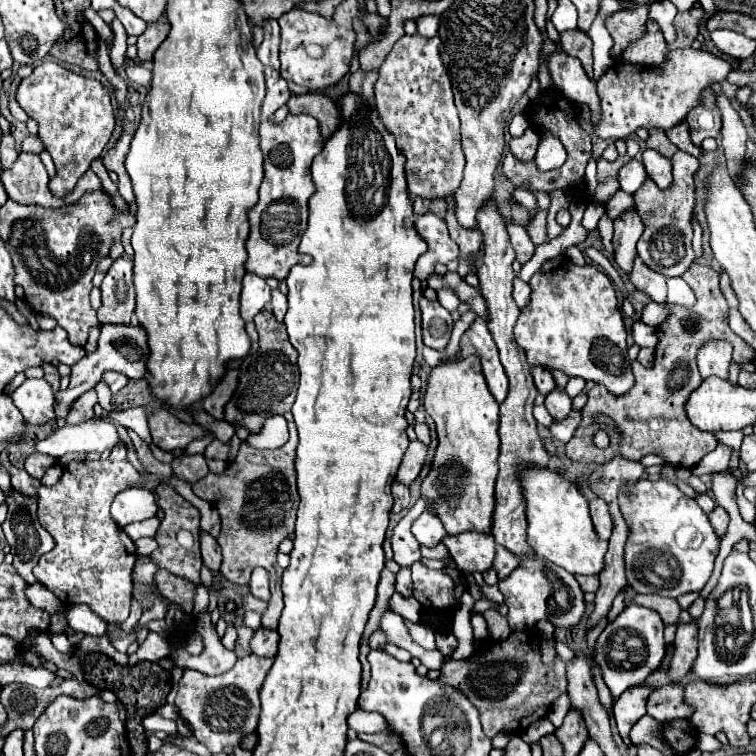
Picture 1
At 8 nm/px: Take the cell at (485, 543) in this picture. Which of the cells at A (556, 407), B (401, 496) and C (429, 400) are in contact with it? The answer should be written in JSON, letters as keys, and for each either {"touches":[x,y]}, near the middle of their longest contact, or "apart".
{"A":"apart","B":"apart","C":{"touches":[468,531]}}

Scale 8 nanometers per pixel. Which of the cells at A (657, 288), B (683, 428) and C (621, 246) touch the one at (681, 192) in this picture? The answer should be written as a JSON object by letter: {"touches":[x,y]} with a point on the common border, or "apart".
{"A":{"touches":[650,267]},"B":{"touches":[687,270]},"C":{"touches":[642,231]}}

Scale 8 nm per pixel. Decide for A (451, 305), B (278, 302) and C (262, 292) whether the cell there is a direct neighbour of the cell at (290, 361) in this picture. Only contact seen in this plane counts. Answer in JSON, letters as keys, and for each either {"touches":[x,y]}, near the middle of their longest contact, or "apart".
{"A":"apart","B":{"touches":[275,318]},"C":{"touches":[257,314]}}

